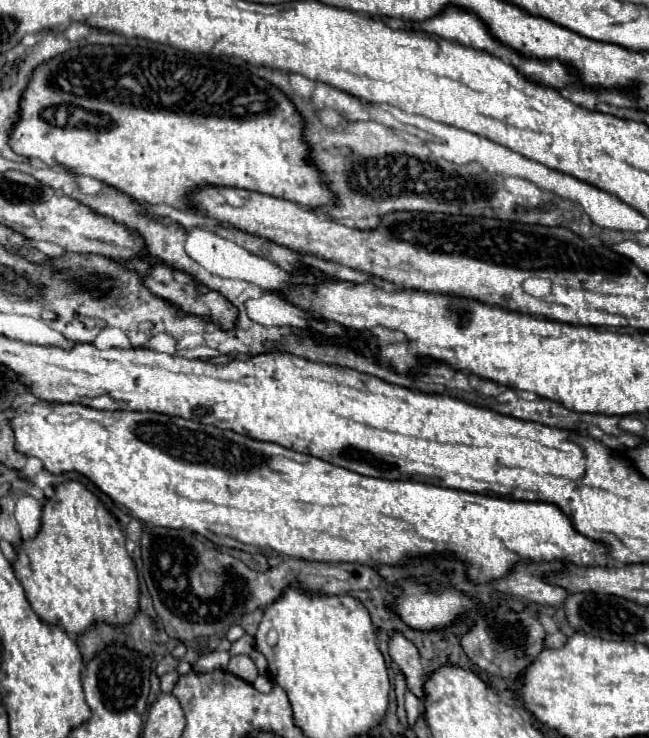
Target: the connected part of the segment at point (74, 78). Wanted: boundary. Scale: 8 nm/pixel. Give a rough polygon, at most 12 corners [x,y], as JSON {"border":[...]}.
{"border":[[70,49],[18,155],[194,213],[332,201],[294,103],[214,55]]}

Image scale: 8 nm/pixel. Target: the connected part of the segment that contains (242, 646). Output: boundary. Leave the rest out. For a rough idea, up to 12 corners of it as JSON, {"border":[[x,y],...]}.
{"border":[[242,635],[232,643],[230,655],[250,653],[254,637]]}

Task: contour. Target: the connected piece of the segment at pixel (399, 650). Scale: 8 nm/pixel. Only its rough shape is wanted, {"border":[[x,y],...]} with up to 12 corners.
{"border":[[400,631],[390,637],[390,657],[408,689],[422,699],[426,671],[420,653]]}

